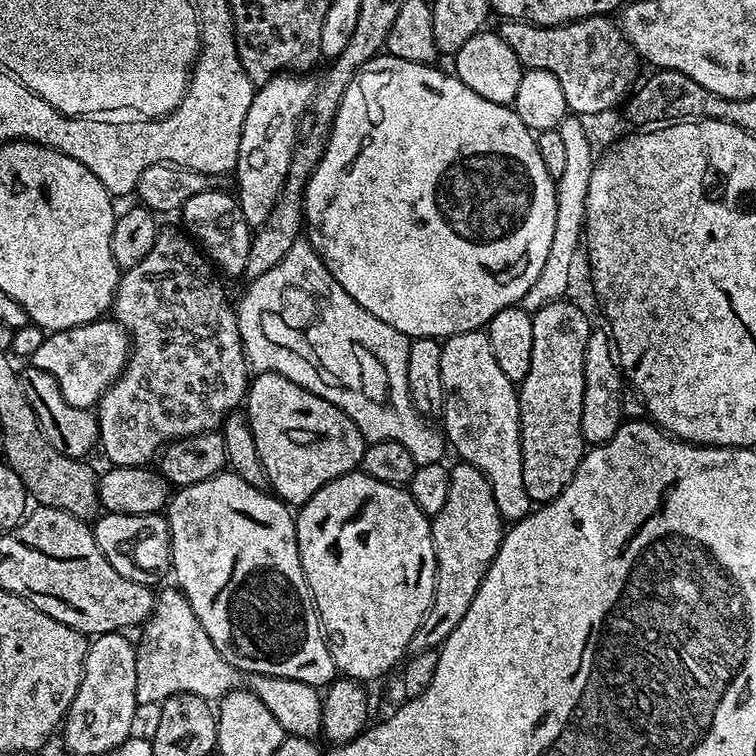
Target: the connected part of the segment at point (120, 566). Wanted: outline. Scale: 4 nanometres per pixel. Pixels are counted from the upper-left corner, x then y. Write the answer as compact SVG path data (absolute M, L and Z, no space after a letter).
M104 512L95 517L91 525L94 538L106 554L106 562L122 574L122 578L130 578L139 584L156 586L160 579L172 571L172 535L168 529L168 521L163 515L150 514L114 514Z

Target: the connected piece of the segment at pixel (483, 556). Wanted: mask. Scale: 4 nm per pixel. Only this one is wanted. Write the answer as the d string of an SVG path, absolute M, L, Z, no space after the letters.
M456 462L450 468L450 491L446 493L446 503L438 514L431 517L432 541L436 555L436 589L430 602L430 610L424 621L414 630L414 638L410 638L412 652L430 652L439 649L446 638L450 638L450 630L462 622L466 610L470 610L470 602L474 602L474 594L478 594L478 586L482 586L482 578L494 562L494 554L498 554L498 546L506 531L505 521L500 518L498 506L494 506L494 494L490 494L490 482L474 466Z

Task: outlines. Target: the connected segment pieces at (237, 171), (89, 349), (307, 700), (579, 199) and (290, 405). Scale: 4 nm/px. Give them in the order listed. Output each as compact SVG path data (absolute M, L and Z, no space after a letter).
M281 74L268 84L259 85L253 91L250 110L242 122L242 142L238 142L238 158L234 169L236 193L234 199L239 215L254 230L266 222L274 202L278 202L286 174L290 170L290 154L296 145L298 124L317 86L315 79L308 74Z
M101 318L82 326L49 333L30 358L31 367L46 370L58 382L63 398L72 406L91 409L101 394L120 376L128 363L131 340L112 318Z
M161 587L155 593L156 604L152 608L152 614L144 621L139 629L140 640L136 644L136 703L144 706L144 704L155 705L162 702L166 698L170 698L174 694L198 694L203 700L209 702L219 701L221 696L228 692L235 692L237 688L247 688L253 692L258 698L262 698L262 702L266 705L266 710L270 710L270 714L274 714L274 718L278 718L278 722L282 726L284 733L290 736L306 736L311 737L312 731L319 729L322 724L322 696L315 687L309 685L306 681L295 681L294 678L264 676L261 673L251 673L242 678L242 672L235 666L231 665L218 652L214 646L214 642L210 642L210 638L206 634L206 630L202 630L202 622L198 622L198 618L194 614L194 610L190 606L190 602L184 597L183 591L179 587L172 588Z
M569 114L560 124L560 133L566 153L566 170L555 177L556 182L556 213L554 214L554 236L550 241L550 254L534 286L526 290L519 307L528 312L536 312L550 302L565 299L569 295L568 287L572 284L572 267L576 264L576 251L581 251L582 237L585 235L584 215L586 214L586 190L590 190L590 174L594 163L594 151L586 132L583 130L581 117Z
M257 372L251 377L248 386L248 395L246 397L246 415L248 417L248 425L250 430L254 430L254 446L258 446L258 458L264 467L264 473L268 479L271 491L279 496L285 504L289 506L299 506L311 498L318 490L322 490L322 486L326 486L334 478L344 476L348 472L355 472L360 468L360 460L364 456L366 441L363 434L358 430L358 426L354 426L354 422L342 410L338 410L338 406L334 406L330 402L326 402L326 398L322 398L318 394L314 394L310 390L306 390L302 386L298 386L294 382L290 382L290 378L286 378L282 374L274 374L273 372Z

